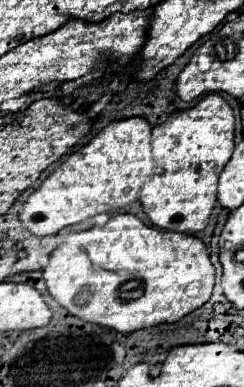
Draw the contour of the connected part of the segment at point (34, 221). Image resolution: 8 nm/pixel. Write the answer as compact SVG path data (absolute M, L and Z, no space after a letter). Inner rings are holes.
M140 116L110 122L86 146L72 152L56 166L38 190L34 188L30 192L26 206L18 214L22 226L34 236L48 236L96 214L110 214L136 202L142 184L154 170L150 130L152 126Z

